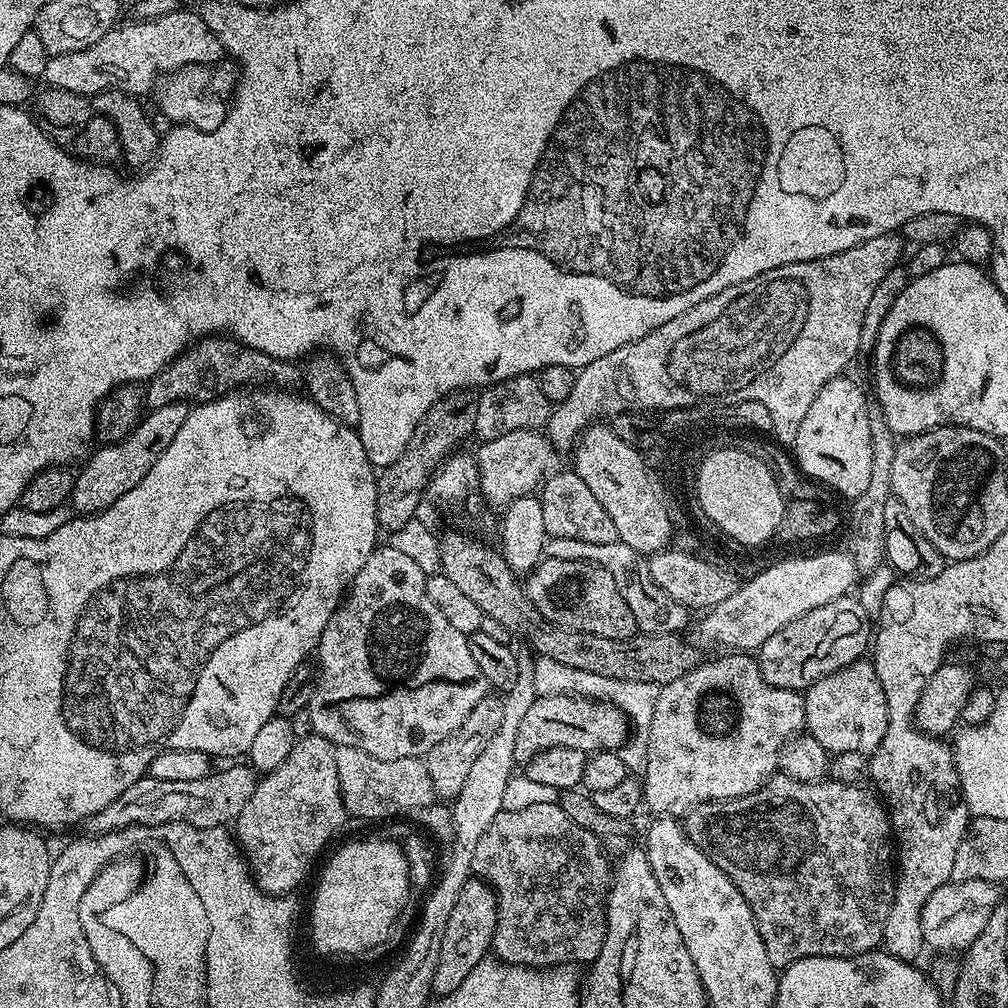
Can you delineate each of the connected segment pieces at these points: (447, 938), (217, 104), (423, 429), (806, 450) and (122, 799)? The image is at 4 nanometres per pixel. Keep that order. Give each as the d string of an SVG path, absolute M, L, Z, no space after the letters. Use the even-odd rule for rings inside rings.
M469 878L454 902L454 910L450 910L450 918L446 921L446 934L442 934L442 954L432 979L432 990L437 997L448 996L458 990L458 986L466 982L466 974L470 974L470 970L474 970L478 962L486 959L497 926L496 892L489 886L487 879Z
M191 64L160 77L154 88L154 97L160 103L160 112L173 125L197 128L199 132L213 132L222 126L228 105L236 91L237 73L221 66Z
M461 390L446 394L430 410L426 418L418 422L408 443L408 449L390 467L379 473L376 482L376 522L388 534L394 534L406 526L406 522L417 519L420 503L426 500L432 476L441 470L445 460L457 451L463 440L472 440L478 415L478 395L472 390Z
M848 374L838 375L818 390L802 426L798 426L794 460L801 473L847 498L855 498L870 486L872 447L870 418L866 418L868 399Z
M232 762L229 768L219 770L213 770L209 772L206 778L198 778L195 782L162 782L161 780L154 780L151 776L145 774L138 782L134 782L134 786L130 786L130 790L126 790L122 795L114 802L110 802L110 806L106 806L106 810L102 810L98 815L93 816L90 821L91 831L96 834L103 834L105 832L119 833L121 830L128 830L124 828L132 828L135 824L152 824L151 826L159 826L162 824L170 824L173 822L179 822L181 824L193 824L195 828L222 828L231 825L242 814L242 806L246 806L246 802L250 802L250 794L254 794L256 789L256 782L258 779L258 773L255 768L249 766L244 762Z

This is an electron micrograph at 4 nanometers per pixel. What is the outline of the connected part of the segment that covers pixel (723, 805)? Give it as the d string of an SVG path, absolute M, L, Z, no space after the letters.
M783 774L771 776L770 779L762 785L757 792L751 792L745 796L738 798L730 798L729 800L709 800L707 804L692 809L683 817L682 823L688 837L694 842L694 846L698 846L704 853L711 858L714 863L720 867L726 875L732 879L734 886L738 886L738 890L742 894L742 898L746 898L746 902L750 906L750 910L756 919L758 926L758 934L762 934L762 942L766 946L766 954L770 954L770 962L777 970L783 970L792 964L795 960L802 958L814 958L815 956L860 956L863 952L871 952L881 947L884 931L886 930L886 917L890 915L890 906L894 902L894 890L896 889L896 876L894 875L894 833L892 830L892 822L888 815L888 809L881 797L875 791L867 792L868 788L859 784L843 784L831 778L815 780L814 782L798 782L794 778Z

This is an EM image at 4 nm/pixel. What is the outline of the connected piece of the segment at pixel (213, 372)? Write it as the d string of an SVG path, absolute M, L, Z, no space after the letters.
M223 335L206 336L189 344L177 360L172 360L146 384L146 404L149 409L170 406L170 402L207 402L249 386L271 386L276 390L296 390L304 383L299 363L279 360L253 348L245 348Z

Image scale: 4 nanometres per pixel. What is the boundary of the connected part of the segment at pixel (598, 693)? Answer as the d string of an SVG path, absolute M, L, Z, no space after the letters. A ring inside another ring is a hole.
M536 656L532 665L534 666L534 686L537 696L587 696L589 700L604 700L608 704L618 706L618 710L624 712L631 725L628 739L618 749L620 757L622 762L626 762L629 773L643 773L650 751L648 736L650 737L652 732L654 706L658 702L661 685L606 678L590 670L574 670L574 666L565 666L563 662L554 662L554 658L545 656Z

